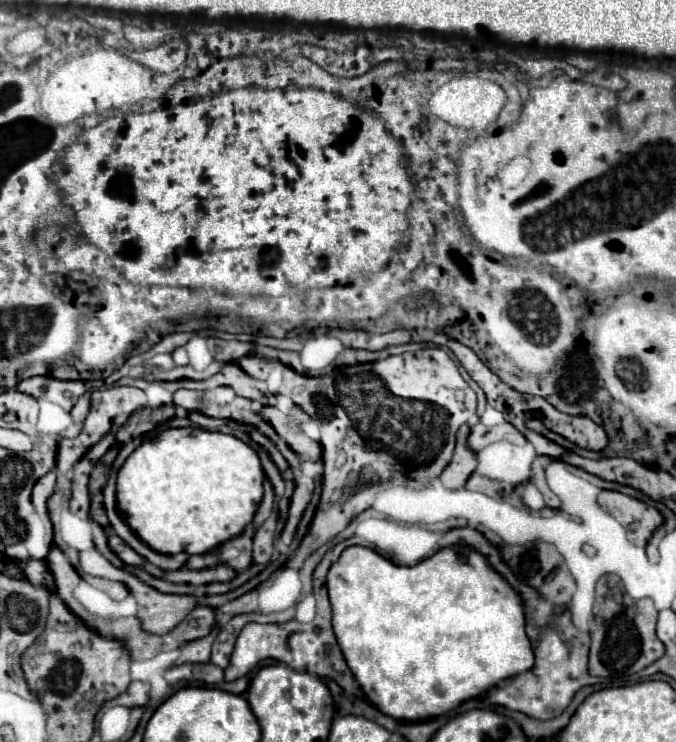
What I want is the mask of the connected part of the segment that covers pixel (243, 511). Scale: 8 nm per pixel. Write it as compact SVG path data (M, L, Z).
M167 428L155 440L145 440L117 474L117 508L135 534L161 554L205 554L237 536L257 512L263 498L263 478L257 452L243 440L201 428Z

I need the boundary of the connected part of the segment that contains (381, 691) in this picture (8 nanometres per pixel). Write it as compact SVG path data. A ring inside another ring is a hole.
M349 546L349 548L345 548L341 552L341 558L331 566L331 570L327 574L327 592L329 592L331 606L333 606L333 632L337 636L337 644L341 648L349 668L353 670L353 676L361 684L367 698L383 714L387 714L387 716L391 716L395 720L421 722L421 720L427 720L427 718L433 718L433 716L441 716L441 714L445 714L449 710L455 710L459 704L487 692L497 682L531 670L533 664L535 664L531 640L525 634L525 610L523 610L521 596L513 590L513 586L499 572L495 572L489 566L487 558L481 552L477 552L475 548L449 546L449 548L441 548L439 552L435 552L433 556L425 558L425 560L421 560L415 566L397 566L397 564L383 558L381 554L377 554L371 548ZM373 638L377 638L377 682L373 682L373 662L369 662L369 654L365 654L365 650L369 650L369 646L373 646Z

